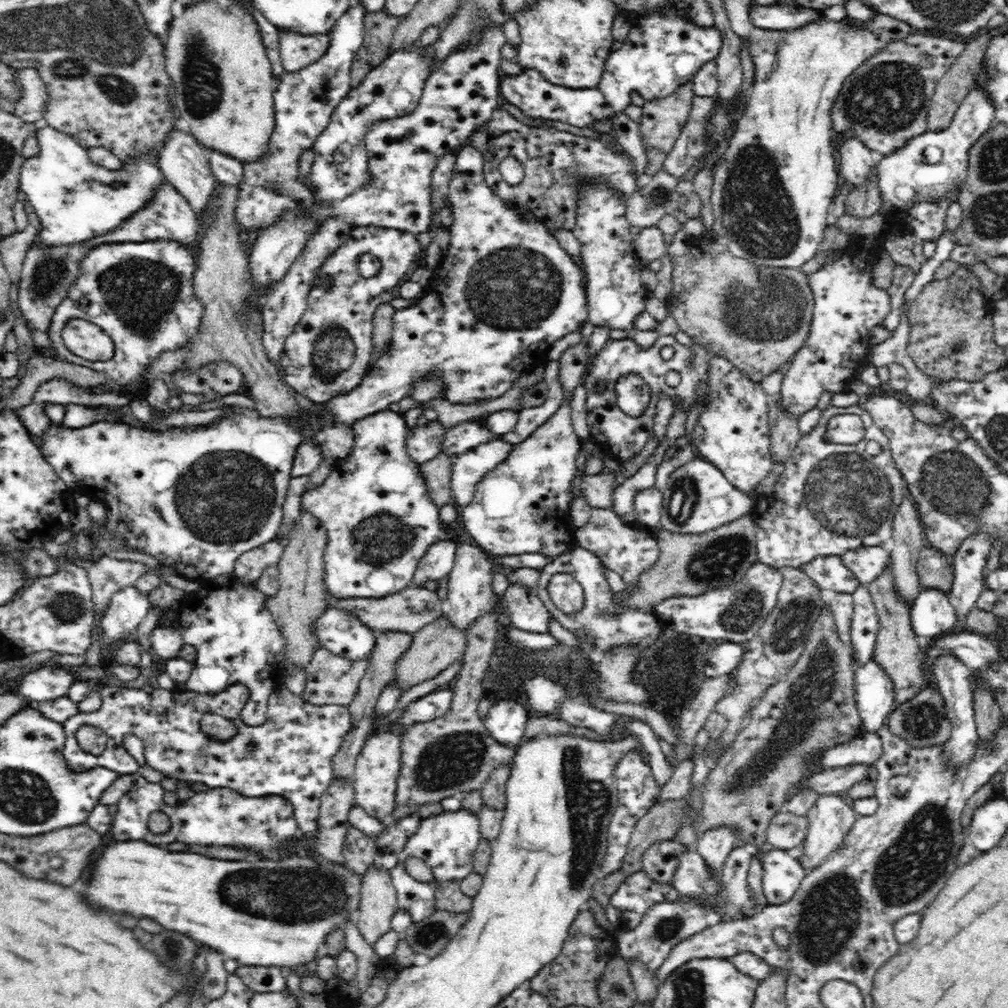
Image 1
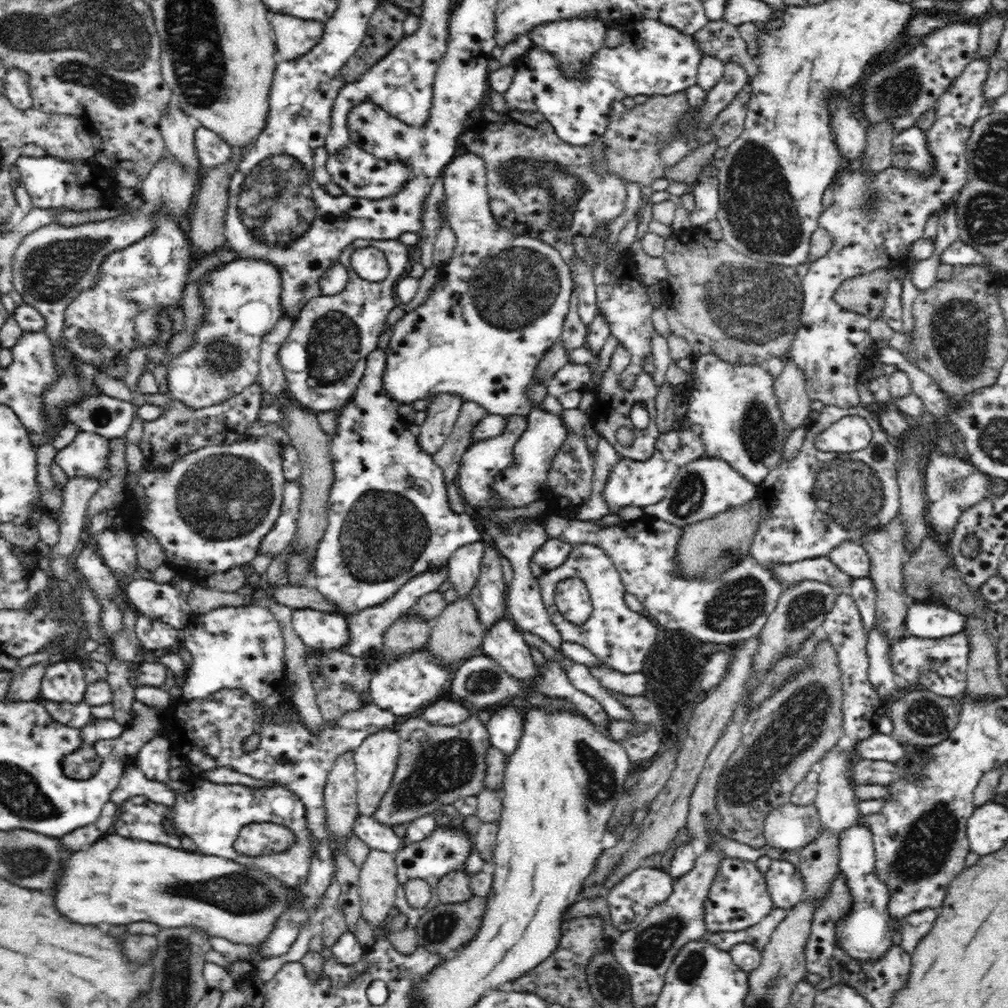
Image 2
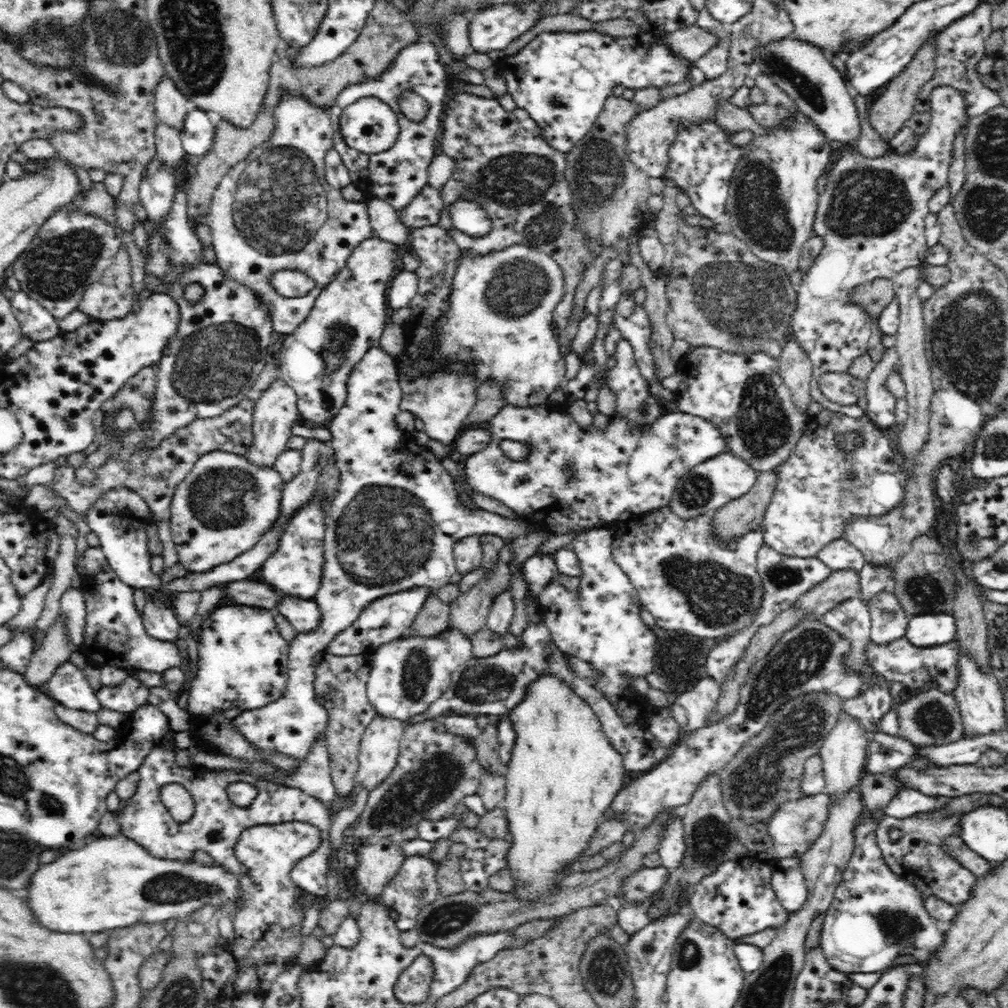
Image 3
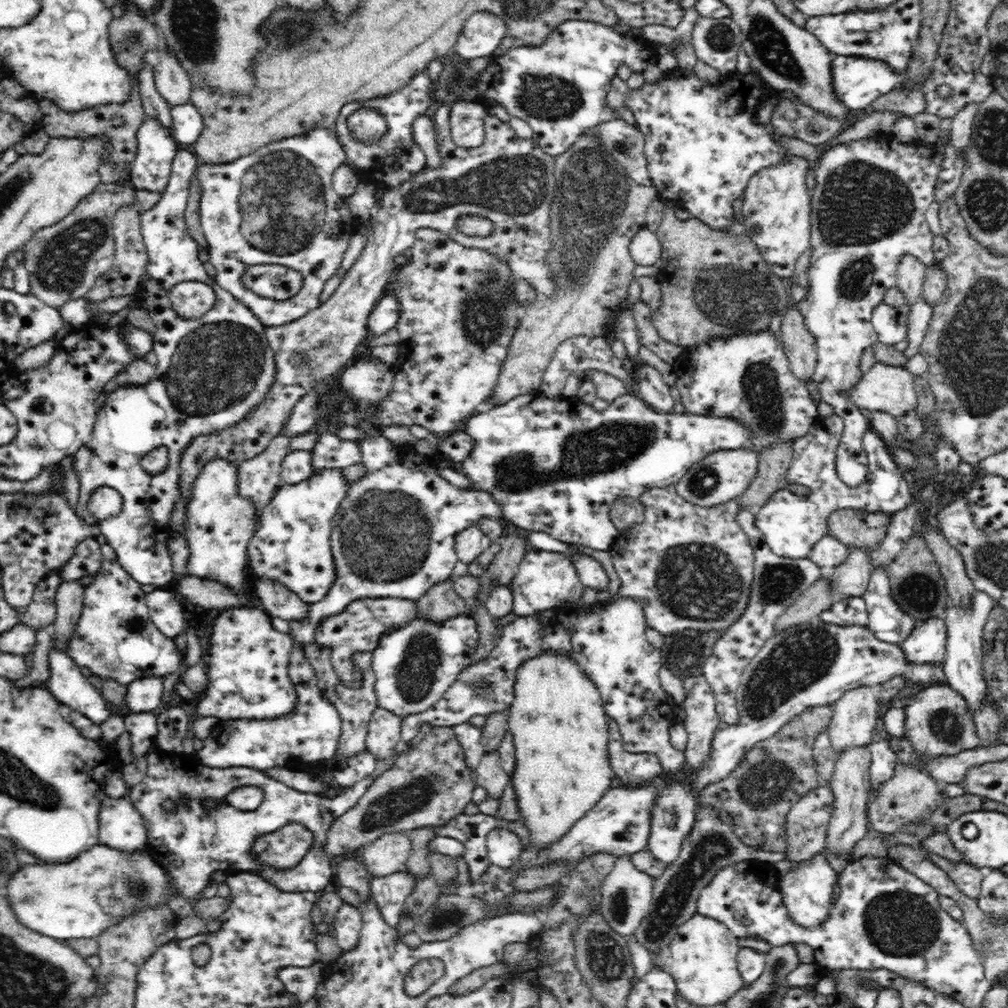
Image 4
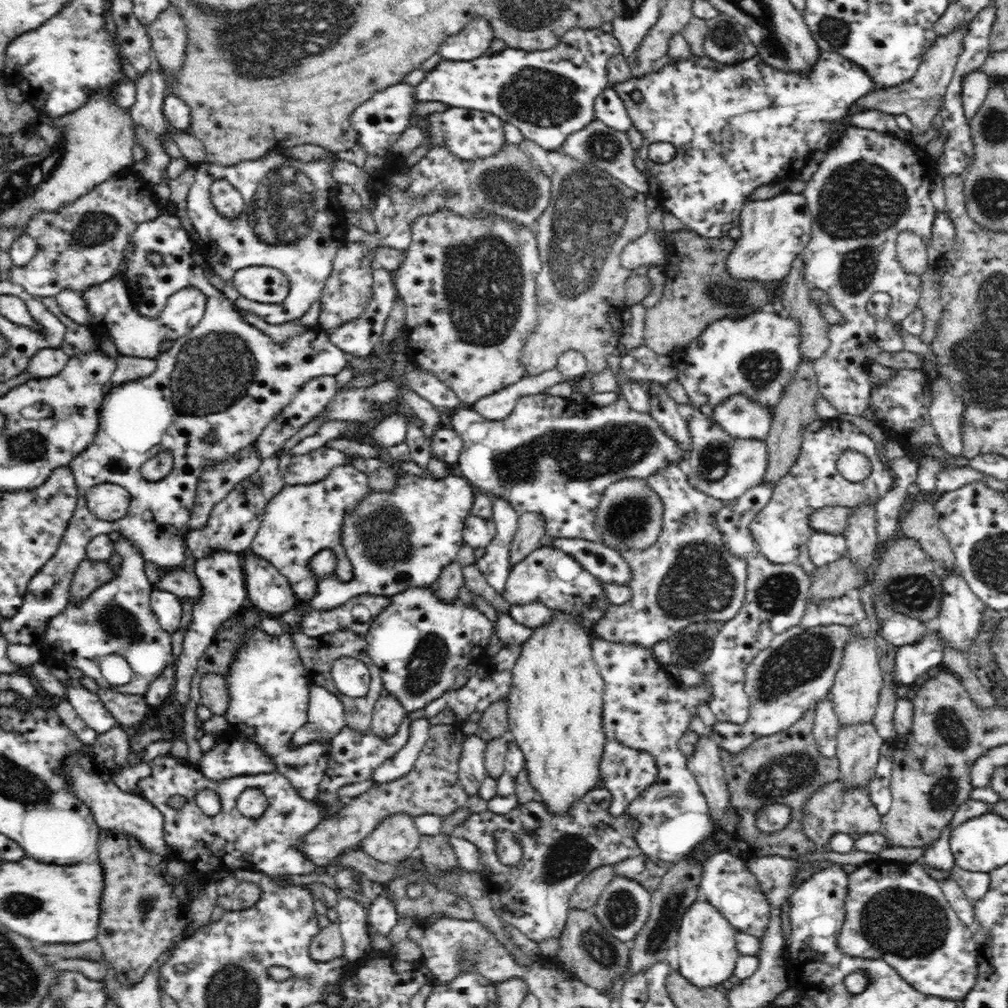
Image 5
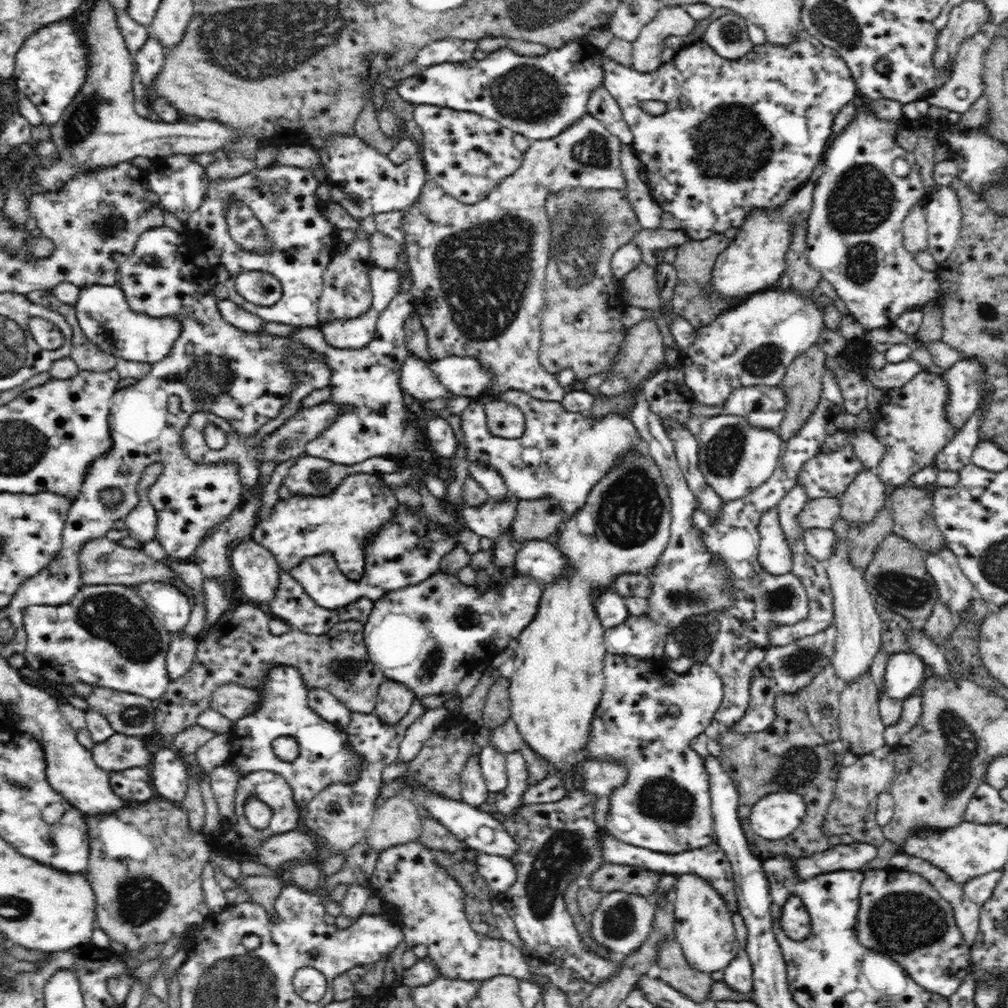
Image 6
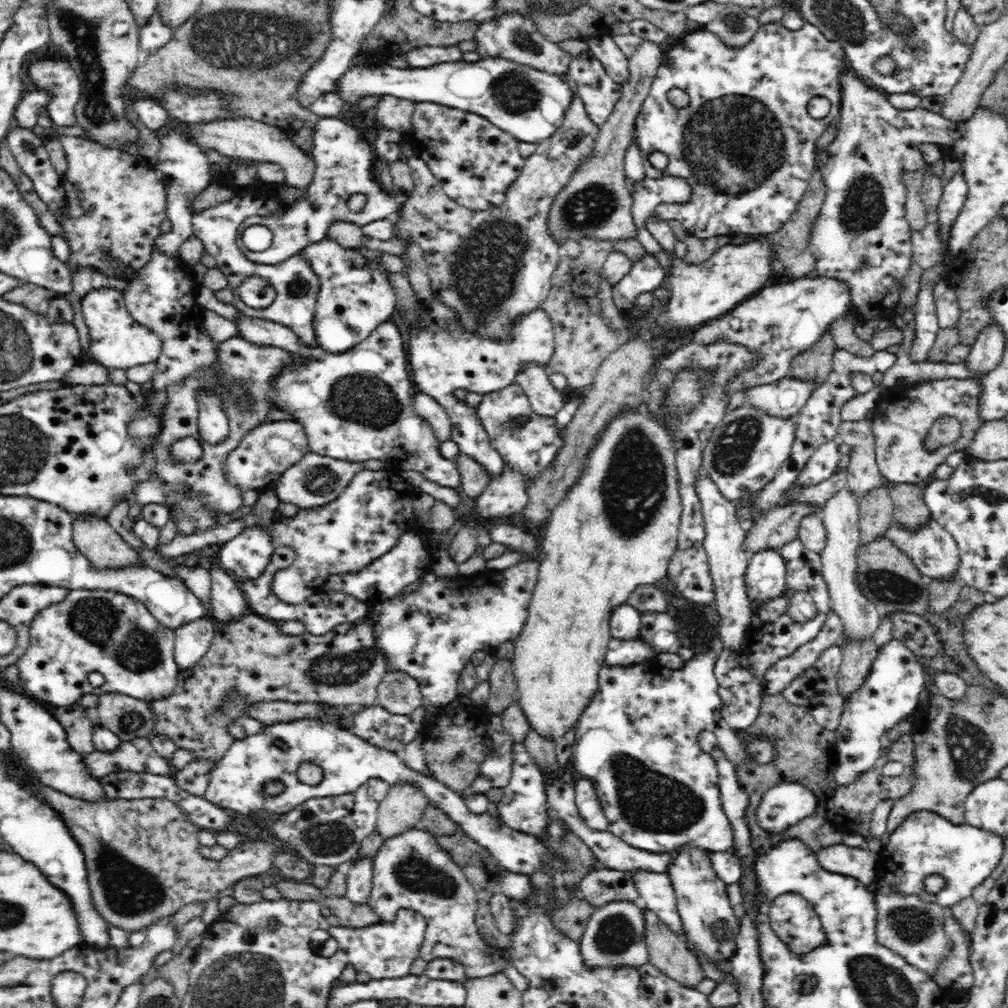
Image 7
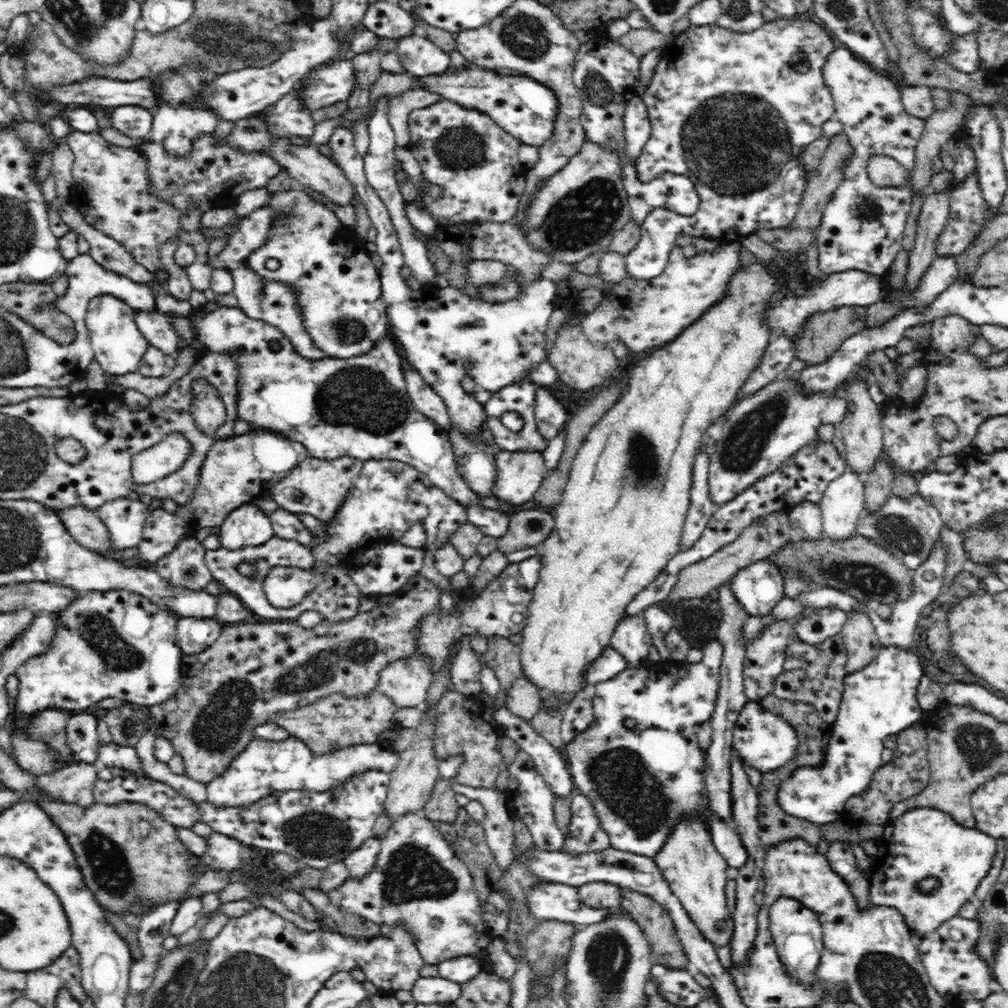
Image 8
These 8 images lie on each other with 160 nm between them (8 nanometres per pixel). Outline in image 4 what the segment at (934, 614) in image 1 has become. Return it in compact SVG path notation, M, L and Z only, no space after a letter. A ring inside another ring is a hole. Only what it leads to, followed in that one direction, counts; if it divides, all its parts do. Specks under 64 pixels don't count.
M930 617L918 621L900 645L910 662L941 664L947 655L946 639L947 627L942 617Z

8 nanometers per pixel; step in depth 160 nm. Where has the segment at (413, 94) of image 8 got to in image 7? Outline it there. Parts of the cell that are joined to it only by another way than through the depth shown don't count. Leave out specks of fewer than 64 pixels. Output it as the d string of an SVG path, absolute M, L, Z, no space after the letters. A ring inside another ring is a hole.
M383 95L374 106L376 125L391 131L400 131L402 135L406 134L412 126L412 112L414 112L412 101L390 95Z

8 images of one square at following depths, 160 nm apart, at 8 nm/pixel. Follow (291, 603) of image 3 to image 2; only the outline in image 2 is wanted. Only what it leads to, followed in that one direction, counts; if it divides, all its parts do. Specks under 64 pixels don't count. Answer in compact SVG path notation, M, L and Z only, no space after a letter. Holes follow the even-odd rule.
M295 609L293 628L311 650L343 650L351 641L349 621L343 615L312 609Z

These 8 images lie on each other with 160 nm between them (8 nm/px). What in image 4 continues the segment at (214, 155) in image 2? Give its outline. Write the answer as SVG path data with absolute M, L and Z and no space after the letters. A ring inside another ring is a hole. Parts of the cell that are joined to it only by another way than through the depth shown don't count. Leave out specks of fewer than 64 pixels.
M190 102L171 108L173 136L178 144L193 145L203 131L204 121L197 108Z

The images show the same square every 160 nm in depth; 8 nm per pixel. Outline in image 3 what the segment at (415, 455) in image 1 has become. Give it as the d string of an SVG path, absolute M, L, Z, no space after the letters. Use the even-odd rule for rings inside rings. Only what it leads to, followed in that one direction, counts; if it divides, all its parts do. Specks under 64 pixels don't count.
M436 369L425 377L406 379L400 375L398 380L403 392L400 411L407 410L416 414L424 423L424 431L432 440L446 446L453 444L464 429L464 420L475 406L476 388L480 384L474 373L454 375L448 369Z

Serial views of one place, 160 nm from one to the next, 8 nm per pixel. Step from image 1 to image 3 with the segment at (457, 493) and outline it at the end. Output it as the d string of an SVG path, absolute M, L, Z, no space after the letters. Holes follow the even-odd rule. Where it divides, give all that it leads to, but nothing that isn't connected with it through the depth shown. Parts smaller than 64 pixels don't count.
M504 406L492 420L482 426L489 432L489 442L482 450L470 454L464 464L466 482L472 488L471 492L499 500L504 506L521 514L525 522L534 523L554 534L568 534L572 530L578 535L602 528L607 522L618 521L619 516L626 511L635 515L663 507L672 498L676 481L688 470L727 450L724 434L720 433L715 424L680 411L660 415L651 427L634 433L625 418L612 419L603 431L598 431L594 426L580 430L580 426L568 414L548 410L548 406ZM503 440L531 444L533 447L529 457L523 461L508 458L500 446ZM566 466L575 470L575 477L568 479L564 471Z

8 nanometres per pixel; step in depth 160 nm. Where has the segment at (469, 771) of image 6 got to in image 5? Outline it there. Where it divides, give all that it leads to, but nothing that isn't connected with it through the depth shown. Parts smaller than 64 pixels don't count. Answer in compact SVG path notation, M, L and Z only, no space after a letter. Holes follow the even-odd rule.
M464 734L458 777L462 789L470 796L477 796L487 778L484 765L486 745L487 742L477 734Z

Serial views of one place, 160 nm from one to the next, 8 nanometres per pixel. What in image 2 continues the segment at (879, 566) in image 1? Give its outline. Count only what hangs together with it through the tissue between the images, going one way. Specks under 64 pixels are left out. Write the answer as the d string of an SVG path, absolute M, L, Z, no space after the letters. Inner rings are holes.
M846 541L830 551L830 561L842 572L854 579L868 577L870 572L870 555L858 542Z

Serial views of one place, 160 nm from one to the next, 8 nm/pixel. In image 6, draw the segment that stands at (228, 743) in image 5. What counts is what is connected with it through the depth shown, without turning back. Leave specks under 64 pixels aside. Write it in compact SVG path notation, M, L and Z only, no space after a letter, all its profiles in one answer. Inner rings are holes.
M224 762L222 765L217 765L209 776L220 815L230 823L236 824L234 796L238 782L249 775L240 774L238 767L229 766L228 762Z

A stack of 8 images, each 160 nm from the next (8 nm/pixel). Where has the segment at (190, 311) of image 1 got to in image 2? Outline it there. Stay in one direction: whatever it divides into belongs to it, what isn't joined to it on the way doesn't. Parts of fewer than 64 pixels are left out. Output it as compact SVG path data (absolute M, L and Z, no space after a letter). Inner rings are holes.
M160 210L155 229L129 247L108 254L100 262L94 286L80 293L67 307L63 328L67 348L99 367L111 358L124 358L135 349L152 346L160 338L161 311L180 304L184 298L189 273L196 264L190 246L185 229ZM85 333L96 333L106 348L97 352L83 346Z

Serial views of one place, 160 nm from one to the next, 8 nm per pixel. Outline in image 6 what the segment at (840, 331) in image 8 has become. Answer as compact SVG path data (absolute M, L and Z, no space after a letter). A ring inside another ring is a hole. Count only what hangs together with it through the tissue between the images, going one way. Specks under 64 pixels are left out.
M812 345L805 354L796 357L787 368L786 374L779 385L784 392L784 397L787 398L788 404L785 418L777 430L777 434L782 439L783 448L786 448L788 439L792 438L808 422L808 418L814 414L814 409L821 397L823 378L826 373L824 364L827 362L827 357L823 351Z

